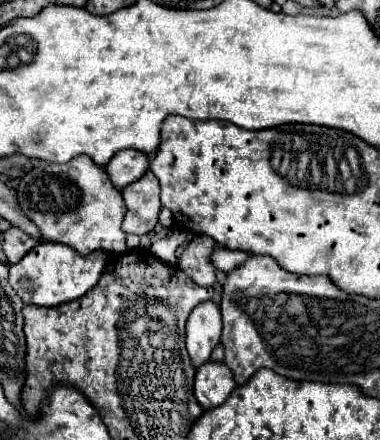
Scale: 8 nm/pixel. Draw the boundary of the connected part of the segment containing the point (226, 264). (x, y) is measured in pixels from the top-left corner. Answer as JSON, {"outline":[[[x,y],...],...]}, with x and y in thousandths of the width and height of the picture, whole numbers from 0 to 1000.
{"outline":[[[568,566],[558,575],[558,598],[589,616],[589,620],[605,620],[616,611],[626,611],[632,602],[642,602],[653,593],[658,575],[653,570],[605,570],[605,566]]]}

